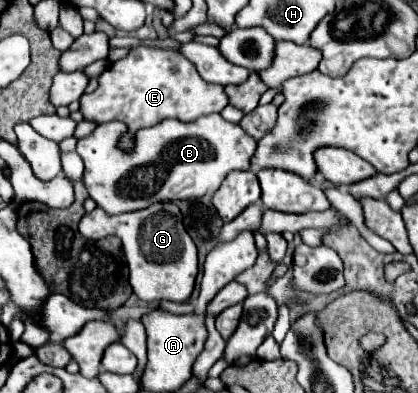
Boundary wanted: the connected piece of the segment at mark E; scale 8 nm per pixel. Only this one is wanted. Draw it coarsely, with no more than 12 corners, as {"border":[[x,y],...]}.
{"border":[[131,48],[83,94],[85,120],[129,130],[227,106],[173,50]]}

